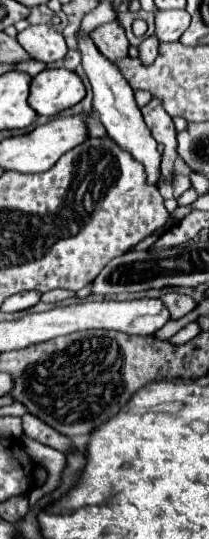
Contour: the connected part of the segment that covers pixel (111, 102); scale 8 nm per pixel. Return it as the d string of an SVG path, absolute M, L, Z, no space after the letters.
M77 34L77 40L79 40L79 52L83 56L83 68L85 68L85 74L91 82L91 88L93 88L93 110L97 112L101 124L105 126L109 138L119 146L123 148L125 152L129 152L133 156L133 160L137 160L139 164L143 164L145 168L145 174L147 174L147 182L151 186L157 186L159 184L159 162L161 162L161 152L157 150L157 142L155 138L151 136L143 116L141 116L141 110L133 98L133 88L123 80L121 72L117 70L117 66L109 60L105 60L105 56L91 44L91 38L89 36L81 36Z

